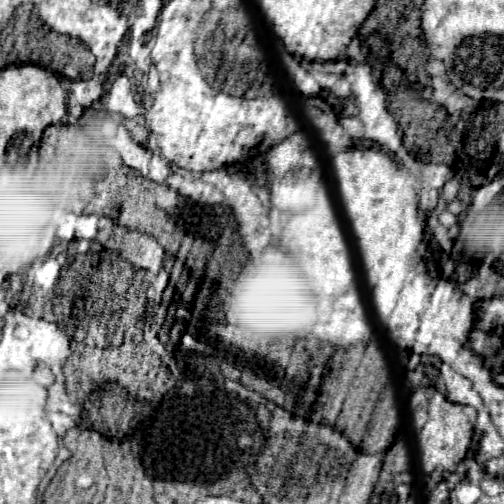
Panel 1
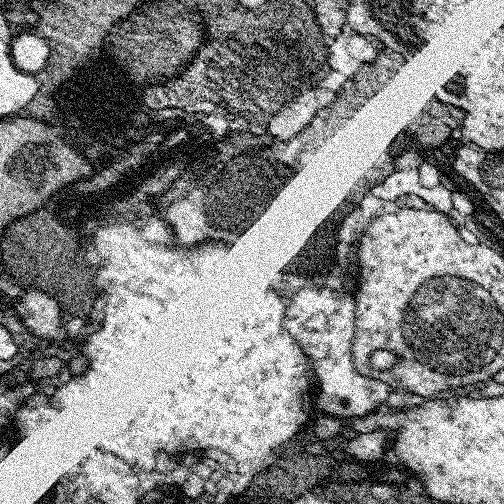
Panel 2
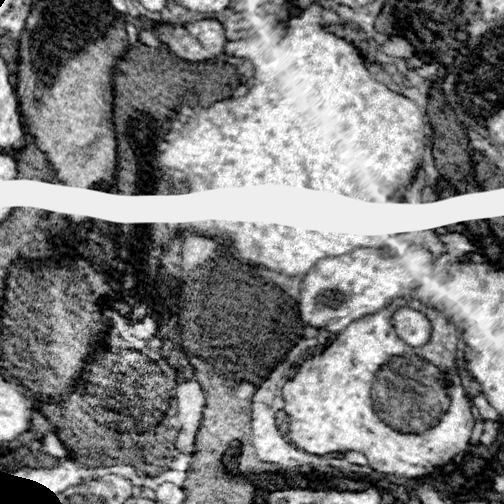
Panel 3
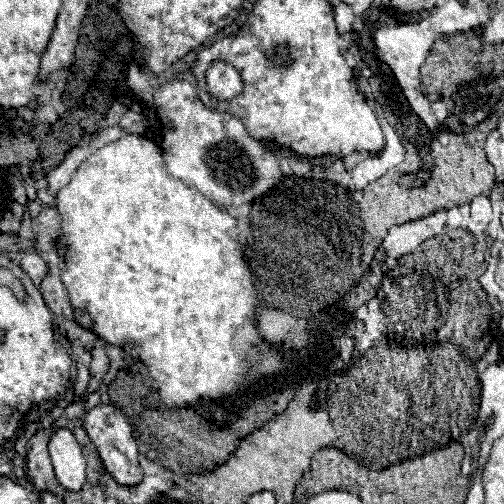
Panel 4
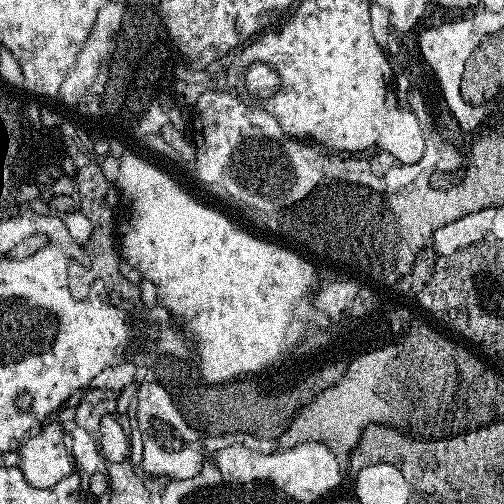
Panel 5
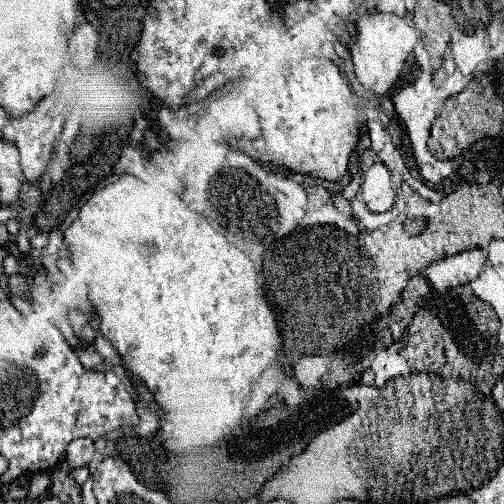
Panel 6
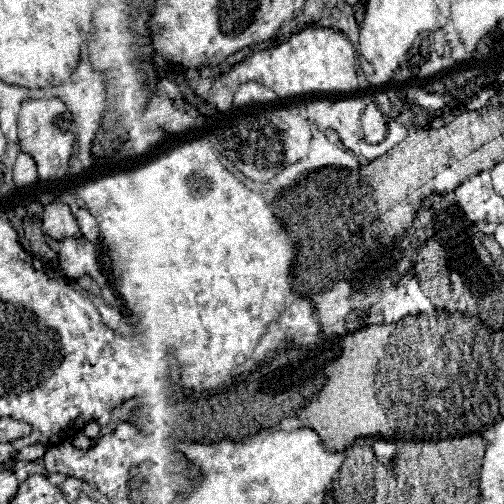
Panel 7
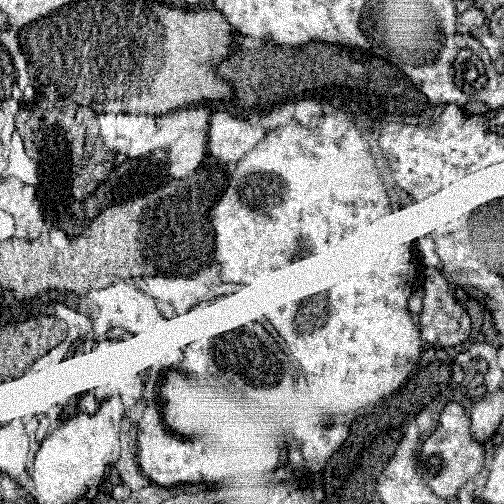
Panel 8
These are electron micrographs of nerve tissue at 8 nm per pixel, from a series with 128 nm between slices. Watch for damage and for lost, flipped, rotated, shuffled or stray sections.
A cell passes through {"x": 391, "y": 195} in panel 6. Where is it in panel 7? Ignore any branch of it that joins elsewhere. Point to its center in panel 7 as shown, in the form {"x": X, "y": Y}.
{"x": 379, "y": 124}

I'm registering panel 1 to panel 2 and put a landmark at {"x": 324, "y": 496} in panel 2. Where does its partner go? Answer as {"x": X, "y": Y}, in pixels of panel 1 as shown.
{"x": 426, "y": 90}

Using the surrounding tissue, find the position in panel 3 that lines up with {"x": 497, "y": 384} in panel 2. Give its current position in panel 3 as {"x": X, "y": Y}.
{"x": 482, "y": 399}

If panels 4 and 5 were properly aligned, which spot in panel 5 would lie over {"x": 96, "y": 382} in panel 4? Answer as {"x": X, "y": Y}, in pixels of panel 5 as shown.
{"x": 141, "y": 352}

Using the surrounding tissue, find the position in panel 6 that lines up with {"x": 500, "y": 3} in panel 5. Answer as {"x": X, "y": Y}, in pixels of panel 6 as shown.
{"x": 471, "y": 54}

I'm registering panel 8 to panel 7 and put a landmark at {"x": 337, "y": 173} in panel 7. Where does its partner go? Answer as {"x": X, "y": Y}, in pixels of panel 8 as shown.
{"x": 165, "y": 276}

